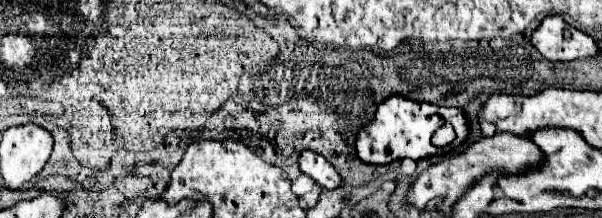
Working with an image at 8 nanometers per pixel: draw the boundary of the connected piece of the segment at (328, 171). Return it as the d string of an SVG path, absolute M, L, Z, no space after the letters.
M303 151L301 153L299 169L305 175L309 175L313 181L323 185L325 189L337 189L343 183L341 175L335 171L335 167L323 155L313 153L313 151Z

